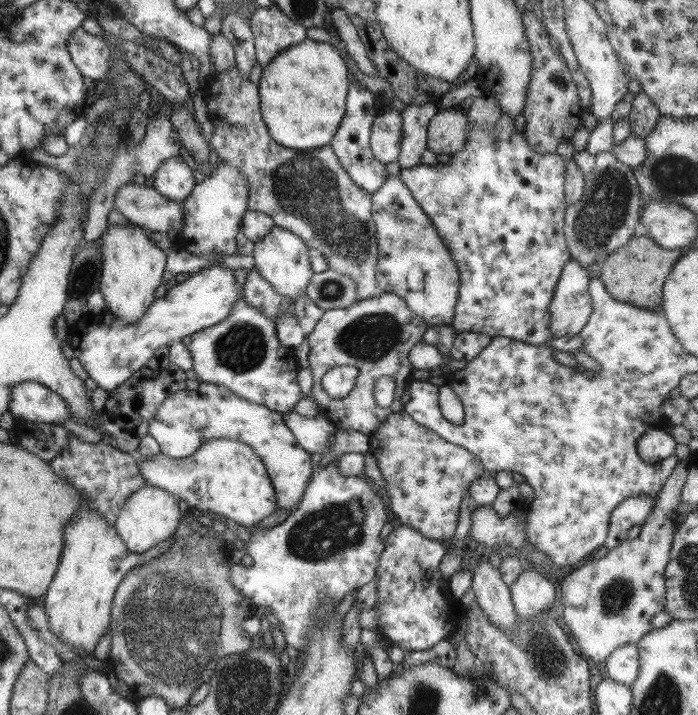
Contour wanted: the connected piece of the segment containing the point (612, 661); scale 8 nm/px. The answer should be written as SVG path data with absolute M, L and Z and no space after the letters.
M636 645L618 646L603 662L607 676L613 681L630 685L636 680L638 672L638 654Z

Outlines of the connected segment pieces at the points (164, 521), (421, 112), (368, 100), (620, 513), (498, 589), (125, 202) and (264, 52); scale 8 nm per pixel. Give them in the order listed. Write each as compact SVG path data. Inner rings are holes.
M148 484L127 498L113 524L117 536L127 551L132 554L145 555L146 551L153 546L171 538L177 527L177 522L185 515L179 511L174 498L175 496L167 491L151 487Z
M431 103L422 106L409 105L400 111L401 140L397 162L401 169L421 164L419 160L426 148L427 126L438 111L438 108Z
M349 78L343 118L341 118L335 135L328 144L349 178L369 194L377 192L387 178L385 164L375 160L368 145L373 118L381 107L382 104L378 96L361 87L356 80Z
M634 496L619 502L611 511L608 534L603 542L603 547L613 550L626 539L626 533L631 526L639 526L644 523L655 498L650 496Z
M485 560L472 570L470 589L475 594L475 603L495 626L512 631L518 616L511 605L509 587L501 581L500 573Z
M134 182L121 186L115 192L113 207L117 208L131 225L144 230L163 232L173 241L184 224L181 204L164 198L153 187Z
M275 5L254 7L249 21L254 36L255 62L262 69L279 51L306 39L306 28L289 20Z

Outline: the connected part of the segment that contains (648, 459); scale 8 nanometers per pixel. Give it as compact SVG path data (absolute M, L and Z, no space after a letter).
M661 429L644 430L637 439L636 451L643 462L657 464L673 454L676 442L670 433Z

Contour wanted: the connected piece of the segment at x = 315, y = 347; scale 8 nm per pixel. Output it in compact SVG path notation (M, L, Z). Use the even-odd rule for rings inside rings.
M384 292L356 301L343 309L324 310L307 337L308 369L312 372L311 396L321 408L329 430L356 430L369 436L387 415L402 410L401 394L412 381L414 370L408 361L411 347L422 341L426 324L411 314L404 300ZM334 366L354 366L358 373L349 395L343 399L330 398L321 387L320 378ZM388 376L395 383L392 403L387 408L377 406L373 398L375 381Z

